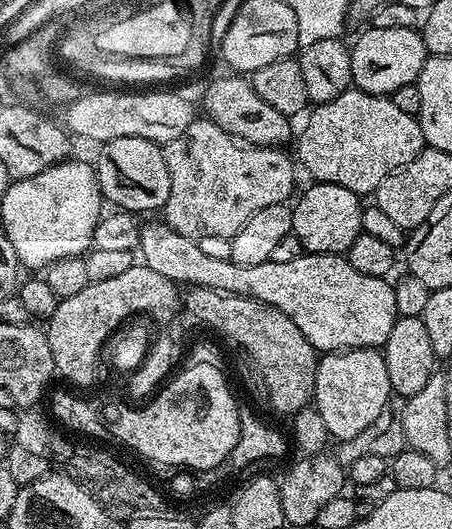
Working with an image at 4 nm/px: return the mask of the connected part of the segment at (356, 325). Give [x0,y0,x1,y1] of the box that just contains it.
[138,220,398,354]

